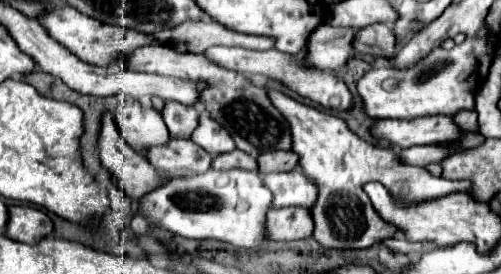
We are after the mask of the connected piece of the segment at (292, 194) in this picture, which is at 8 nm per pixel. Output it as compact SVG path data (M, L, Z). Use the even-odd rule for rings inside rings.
M300 168L292 172L278 172L278 174L266 174L264 176L264 186L270 188L274 194L274 208L282 206L306 206L312 208L318 190L316 184L310 182Z

